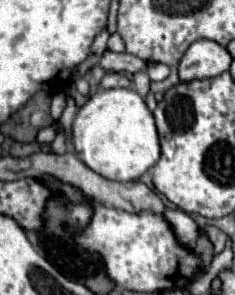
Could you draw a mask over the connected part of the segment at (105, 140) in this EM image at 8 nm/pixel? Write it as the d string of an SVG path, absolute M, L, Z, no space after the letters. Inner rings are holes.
M102 89L76 113L74 147L82 163L112 181L136 181L160 159L154 115L134 89Z

